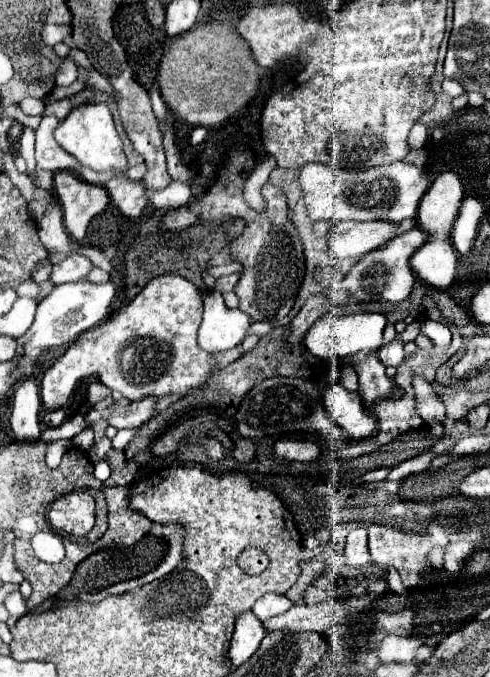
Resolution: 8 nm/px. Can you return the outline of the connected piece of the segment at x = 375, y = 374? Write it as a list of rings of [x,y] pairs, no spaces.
[[[368,356],[368,360],[364,360],[364,364],[356,364],[354,370],[360,380],[360,394],[364,404],[374,404],[390,396],[394,382],[386,378],[386,368],[376,360],[376,356]]]

